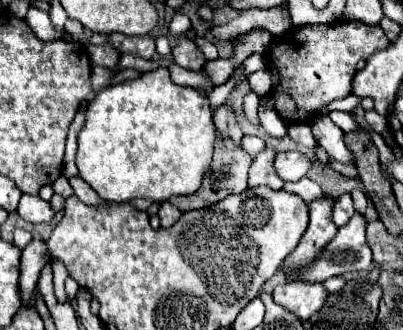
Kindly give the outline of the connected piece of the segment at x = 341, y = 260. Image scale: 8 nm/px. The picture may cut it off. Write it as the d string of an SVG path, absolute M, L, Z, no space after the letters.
M355 213L351 217L351 221L343 227L339 227L339 233L337 237L327 245L327 249L323 251L323 257L319 257L319 261L307 269L299 269L297 273L295 271L285 271L283 267L279 267L285 275L289 275L291 279L301 279L301 281L311 281L311 283L319 283L319 281L325 281L329 277L335 277L335 275L345 275L345 273L351 273L351 271L367 271L373 263L373 255L371 255L371 249L367 245L367 239L365 239L365 233L367 233L367 219L363 213Z

